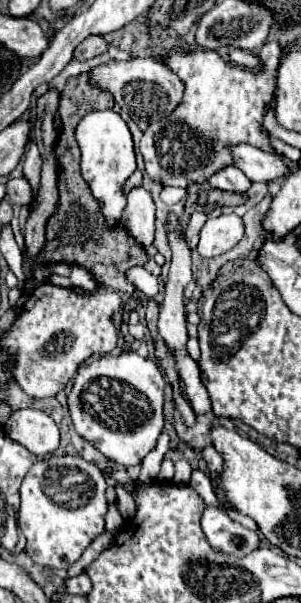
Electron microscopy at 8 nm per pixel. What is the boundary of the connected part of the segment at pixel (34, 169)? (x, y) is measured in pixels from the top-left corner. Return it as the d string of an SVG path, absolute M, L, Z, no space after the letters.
M30 142L26 158L24 158L24 176L30 180L34 194L38 190L38 182L40 182L40 168L42 168L42 158L40 158L38 146L36 146L36 142Z

